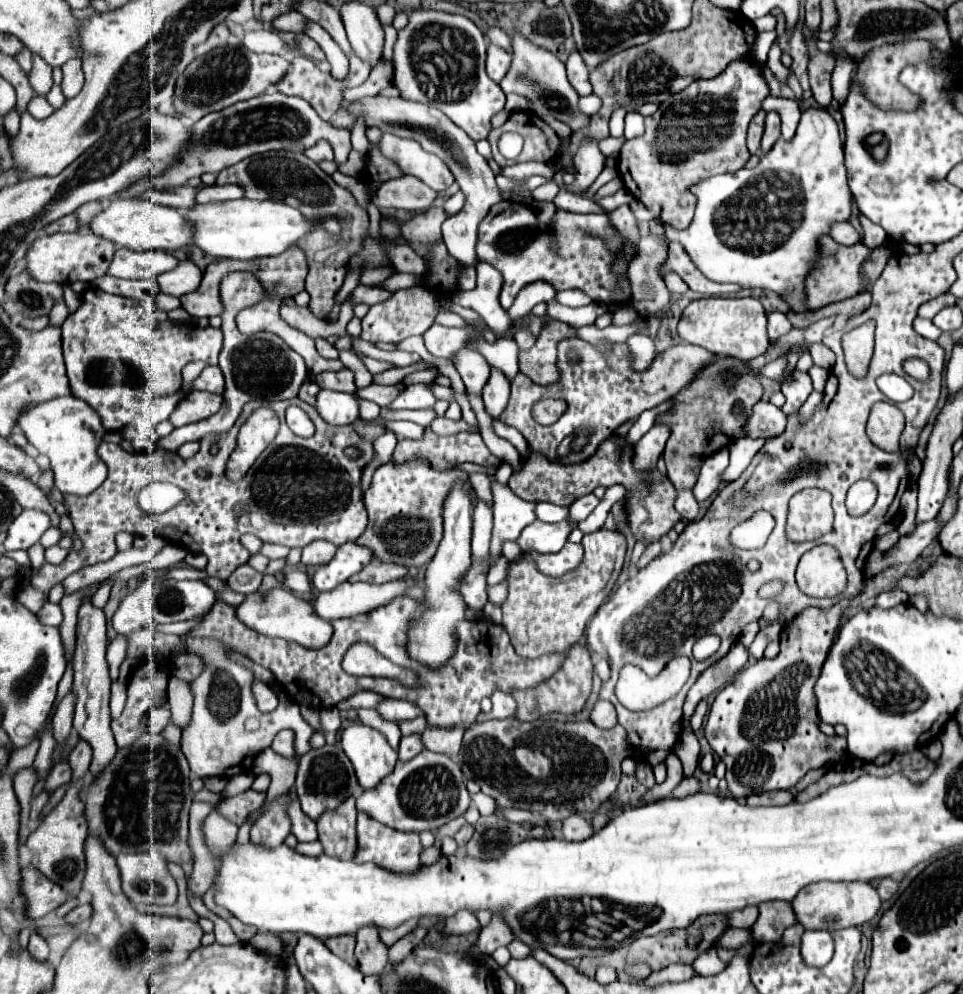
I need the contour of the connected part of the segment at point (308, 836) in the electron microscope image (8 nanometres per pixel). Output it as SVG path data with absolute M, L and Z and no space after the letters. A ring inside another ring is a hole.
M294 789L292 791L292 807L288 807L288 817L292 819L292 833L298 841L316 841L318 833L316 833L316 821L308 819L308 815L304 815L300 811L300 803L298 803L298 795Z

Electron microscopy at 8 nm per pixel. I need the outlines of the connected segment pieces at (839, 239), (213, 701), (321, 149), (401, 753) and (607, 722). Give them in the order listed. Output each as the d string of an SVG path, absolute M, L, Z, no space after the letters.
M834 223L832 231L830 231L830 237L836 243L842 243L842 245L854 245L854 243L860 241L858 231L850 223Z
M186 639L186 651L196 653L206 661L206 669L192 681L194 709L192 723L182 731L182 753L186 755L190 769L198 777L230 777L230 769L244 763L244 771L256 759L260 751L270 747L280 729L294 729L296 751L304 755L310 751L308 739L314 729L300 715L300 705L285 693L279 694L279 705L272 713L260 713L250 683L254 675L228 659L230 649L216 639Z
M318 141L314 147L306 149L304 155L308 155L310 159L314 159L316 163L320 163L320 161L332 161L332 159L334 159L332 147L330 147L330 143L326 143L326 141Z
M414 733L414 735L402 737L402 741L400 741L400 749L398 749L398 757L400 757L400 761L408 761L408 759L412 759L414 755L418 755L422 749L424 749L422 735Z
M598 701L594 711L592 711L592 723L602 727L602 729L610 729L616 725L616 709L610 701Z

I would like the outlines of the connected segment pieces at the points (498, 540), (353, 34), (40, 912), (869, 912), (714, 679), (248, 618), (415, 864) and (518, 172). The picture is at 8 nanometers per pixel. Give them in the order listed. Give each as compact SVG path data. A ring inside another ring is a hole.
M492 477L492 495L494 495L494 529L490 541L490 555L502 555L502 545L506 541L516 541L520 531L536 521L536 505L520 499L506 485L498 485Z
M350 1L350 3L342 5L340 15L342 15L344 27L346 27L346 33L348 33L348 41L354 49L354 55L364 59L366 63L372 63L372 67L376 63L380 63L382 61L382 47L384 47L384 31L382 31L382 25L380 25L378 17L376 17L376 11L368 5L364 5L364 3Z
M32 865L22 867L22 893L26 897L26 915L30 919L44 917L68 899L68 891L64 891L64 887L40 875Z
M818 881L804 887L796 899L792 901L792 909L796 911L796 919L806 929L844 929L844 927L858 927L864 921L870 921L880 909L880 897L870 883L830 883Z
M736 643L726 657L722 657L718 663L710 665L694 683L694 687L690 689L686 703L684 703L684 721L688 721L694 713L694 707L698 705L700 699L708 697L714 691L720 691L720 687L726 687L740 669L744 669L748 661L748 651L742 643Z
M270 589L266 593L254 591L250 595L246 595L244 603L236 609L238 619L248 625L250 629L268 635L268 637L282 637L294 643L300 643L302 647L310 647L310 649L320 649L324 647L330 637L332 637L332 625L324 619L318 619L316 611L312 611L312 603L294 595L290 589Z
M358 813L358 849L356 849L358 863L374 861L388 871L412 873L420 867L420 859L418 859L420 851L422 851L422 845L420 845L418 833L400 833L382 823L376 823L372 817L368 817L364 813Z
M516 163L516 165L510 165L504 169L504 175L506 177L512 177L512 179L526 179L526 177L532 177L532 175L542 175L542 177L552 177L554 175L554 169L546 163Z

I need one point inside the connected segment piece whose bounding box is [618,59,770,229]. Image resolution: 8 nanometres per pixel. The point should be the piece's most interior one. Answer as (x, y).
(651, 166)

